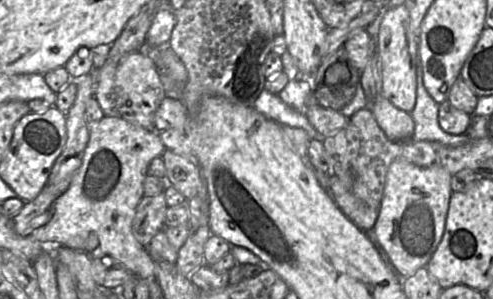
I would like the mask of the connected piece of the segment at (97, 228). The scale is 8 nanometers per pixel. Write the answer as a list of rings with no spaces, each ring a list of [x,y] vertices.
[[[104,115],[104,117],[99,121],[91,123],[89,125],[89,140],[84,150],[81,165],[74,174],[68,189],[54,202],[52,206],[51,220],[47,224],[35,229],[29,236],[32,239],[39,241],[46,246],[64,246],[77,251],[85,251],[85,242],[87,238],[89,238],[91,235],[96,235],[99,242],[98,246],[92,252],[86,252],[91,259],[103,258],[107,255],[121,262],[131,273],[133,273],[133,275],[139,276],[146,281],[156,278],[154,265],[155,262],[149,255],[147,247],[142,246],[135,239],[132,233],[132,222],[136,213],[138,203],[144,196],[143,184],[145,177],[148,174],[148,166],[154,158],[162,156],[165,150],[166,147],[164,146],[162,140],[159,137],[159,133],[157,133],[156,130],[148,130],[127,120],[107,115]]]

